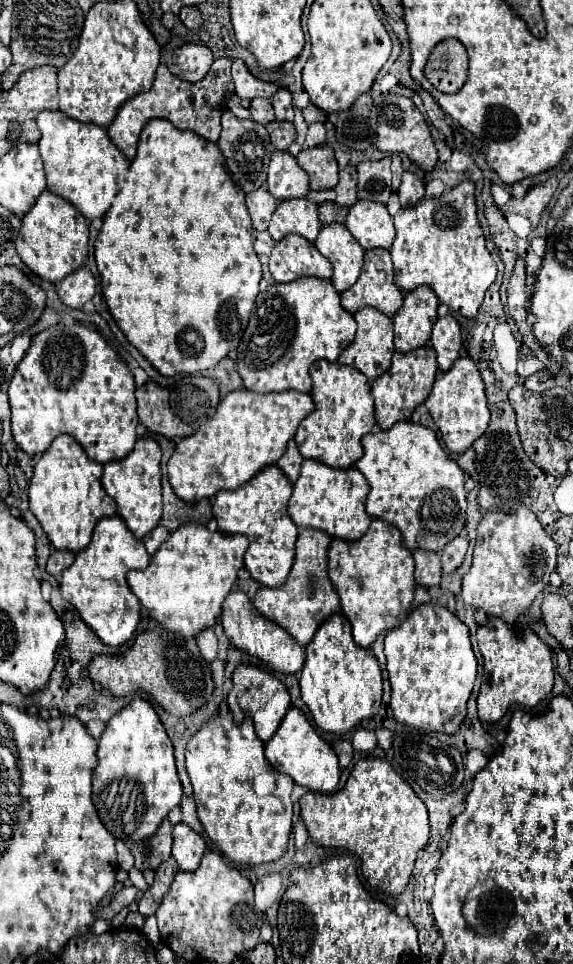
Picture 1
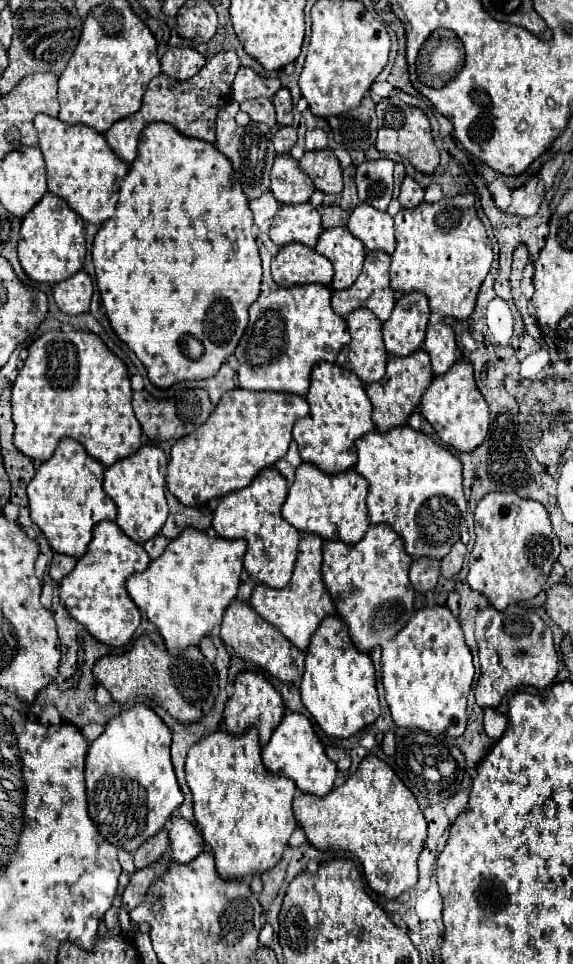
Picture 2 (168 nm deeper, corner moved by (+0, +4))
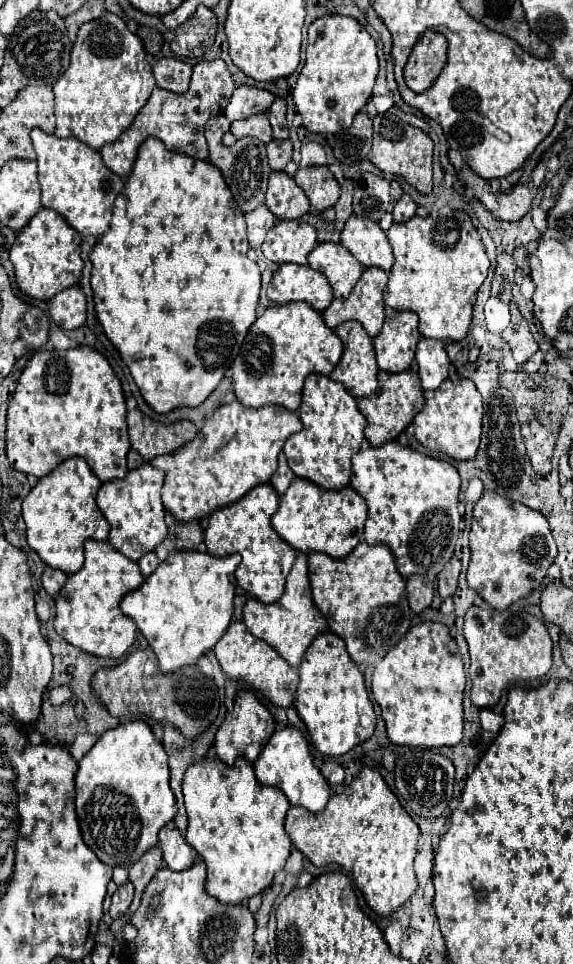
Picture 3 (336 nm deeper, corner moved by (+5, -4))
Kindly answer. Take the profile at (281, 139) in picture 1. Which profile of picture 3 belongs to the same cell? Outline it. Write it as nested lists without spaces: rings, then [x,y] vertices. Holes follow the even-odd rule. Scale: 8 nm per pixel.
[[[290,139],[286,141],[270,141],[268,143],[268,161],[270,161],[270,167],[272,171],[282,171],[286,167],[286,163],[292,159],[292,143]]]

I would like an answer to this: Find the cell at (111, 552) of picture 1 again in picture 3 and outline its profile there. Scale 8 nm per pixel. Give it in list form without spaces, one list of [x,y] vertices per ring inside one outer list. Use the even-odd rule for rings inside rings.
[[[86,541],[84,545],[84,555],[86,561],[82,565],[82,569],[74,575],[68,577],[66,585],[60,589],[60,595],[56,597],[56,617],[54,617],[54,629],[56,633],[68,641],[70,645],[88,651],[90,655],[98,655],[98,657],[122,657],[128,647],[136,641],[136,623],[132,619],[128,619],[122,611],[120,611],[120,599],[138,589],[144,581],[138,565],[126,557],[122,557],[122,553],[118,553],[108,541]]]

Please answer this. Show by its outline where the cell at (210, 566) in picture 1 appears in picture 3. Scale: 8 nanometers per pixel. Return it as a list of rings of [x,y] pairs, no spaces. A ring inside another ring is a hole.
[[[198,551],[170,553],[170,557],[160,563],[136,591],[124,595],[120,609],[126,617],[134,619],[146,637],[158,657],[158,667],[162,673],[172,673],[186,665],[194,665],[226,633],[234,609],[234,571],[238,565],[238,555],[214,557]]]

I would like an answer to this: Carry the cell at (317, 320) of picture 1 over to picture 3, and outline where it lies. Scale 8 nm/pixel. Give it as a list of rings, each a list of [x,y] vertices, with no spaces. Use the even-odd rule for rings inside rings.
[[[274,305],[254,321],[232,363],[234,393],[246,407],[280,405],[288,411],[296,411],[300,407],[306,375],[328,375],[338,365],[342,351],[344,347],[338,335],[326,327],[322,315],[310,309],[310,305]]]

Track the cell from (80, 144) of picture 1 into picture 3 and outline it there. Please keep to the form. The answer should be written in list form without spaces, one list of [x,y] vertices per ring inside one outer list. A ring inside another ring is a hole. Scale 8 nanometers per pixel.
[[[34,129],[32,143],[38,163],[42,207],[58,211],[80,235],[102,237],[110,227],[112,203],[124,189],[124,181],[104,165],[98,151],[78,139],[58,139],[42,129]]]

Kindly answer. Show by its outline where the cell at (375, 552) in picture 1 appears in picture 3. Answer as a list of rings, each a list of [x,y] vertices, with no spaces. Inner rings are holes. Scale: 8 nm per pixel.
[[[362,541],[356,549],[352,549],[352,553],[346,559],[334,559],[326,553],[308,553],[308,577],[314,605],[326,617],[330,631],[344,639],[348,655],[358,667],[364,669],[368,665],[378,663],[410,629],[412,611],[406,599],[406,585],[400,573],[396,571],[394,555],[386,545],[368,545]]]

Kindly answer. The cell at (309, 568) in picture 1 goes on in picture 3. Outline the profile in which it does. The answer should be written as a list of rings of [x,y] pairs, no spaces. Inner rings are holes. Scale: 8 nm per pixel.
[[[304,553],[298,555],[298,559],[292,567],[292,573],[286,577],[286,589],[284,589],[284,595],[280,597],[280,601],[266,605],[262,601],[248,599],[248,603],[244,605],[244,619],[242,621],[254,637],[258,637],[258,639],[266,641],[270,647],[274,647],[278,651],[278,655],[282,659],[286,659],[292,667],[300,665],[302,655],[306,653],[306,649],[310,647],[314,637],[328,631],[326,619],[314,607],[314,601],[312,601],[310,581],[308,581],[308,565],[306,565]]]

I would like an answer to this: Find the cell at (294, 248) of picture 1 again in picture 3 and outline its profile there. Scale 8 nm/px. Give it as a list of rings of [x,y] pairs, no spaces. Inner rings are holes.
[[[284,263],[274,273],[268,285],[268,299],[276,305],[286,305],[292,301],[306,301],[318,313],[322,313],[332,303],[332,289],[326,277],[306,265]]]

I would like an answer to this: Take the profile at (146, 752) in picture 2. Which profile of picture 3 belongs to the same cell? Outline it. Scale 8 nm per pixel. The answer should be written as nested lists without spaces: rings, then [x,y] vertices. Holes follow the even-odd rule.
[[[130,721],[108,729],[82,757],[76,771],[76,817],[84,843],[102,863],[110,867],[130,867],[148,849],[156,847],[158,831],[176,815],[176,799],[168,779],[168,755],[144,721]]]

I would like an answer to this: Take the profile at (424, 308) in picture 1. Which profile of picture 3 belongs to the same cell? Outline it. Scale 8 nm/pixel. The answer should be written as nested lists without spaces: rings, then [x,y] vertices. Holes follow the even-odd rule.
[[[404,311],[386,317],[382,331],[374,337],[378,369],[388,373],[406,371],[414,361],[418,339],[418,315]]]

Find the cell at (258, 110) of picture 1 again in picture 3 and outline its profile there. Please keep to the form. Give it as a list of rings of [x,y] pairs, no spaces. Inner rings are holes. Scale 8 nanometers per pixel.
[[[258,113],[258,115],[252,115],[248,119],[242,119],[242,121],[234,121],[230,125],[230,133],[236,137],[236,139],[242,139],[242,137],[256,137],[260,139],[262,143],[270,143],[272,141],[272,133],[270,133],[270,121],[268,121],[268,115],[266,113]]]

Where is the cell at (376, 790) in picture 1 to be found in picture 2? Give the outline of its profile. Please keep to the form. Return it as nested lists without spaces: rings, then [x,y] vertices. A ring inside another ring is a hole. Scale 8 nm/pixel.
[[[367,755],[361,761],[359,769],[343,783],[343,787],[335,787],[329,795],[317,797],[311,793],[309,795],[299,793],[293,799],[293,813],[295,813],[299,827],[305,831],[305,835],[313,847],[327,851],[331,845],[333,849],[349,851],[349,853],[357,855],[365,869],[365,879],[375,893],[379,893],[387,899],[395,899],[403,891],[415,887],[417,857],[419,857],[425,837],[427,837],[427,821],[423,817],[423,811],[419,809],[415,795],[403,785],[403,781],[399,781],[395,771],[387,763],[379,761],[375,755]]]

